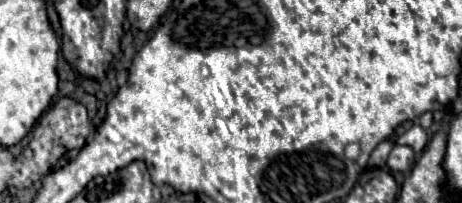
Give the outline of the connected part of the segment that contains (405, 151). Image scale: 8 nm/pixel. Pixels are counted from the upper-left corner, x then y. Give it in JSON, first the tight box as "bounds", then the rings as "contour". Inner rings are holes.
{"bounds":[388,146,414,172],"contour":[[[394,146],[390,156],[388,156],[388,166],[390,170],[396,170],[396,172],[408,172],[414,164],[414,152],[410,146]]]}

